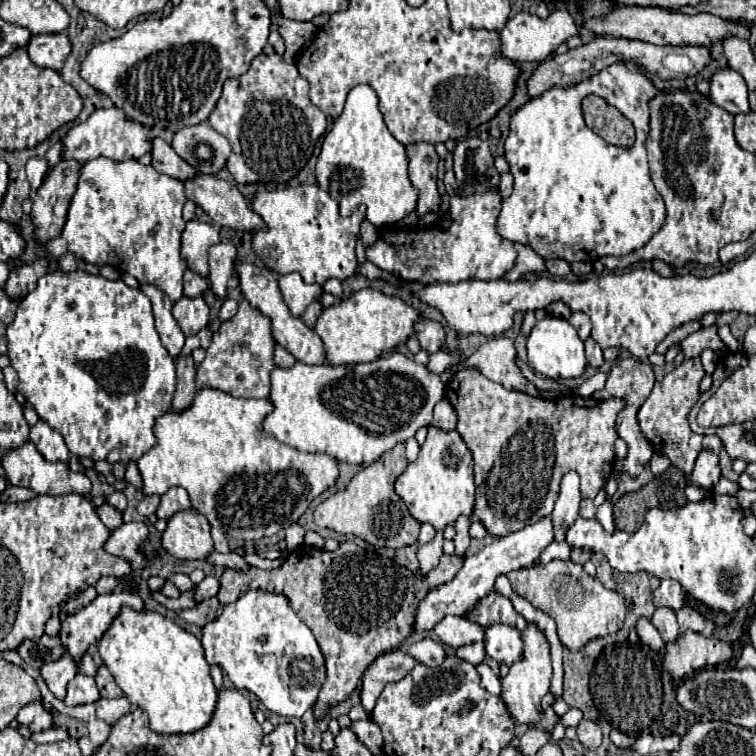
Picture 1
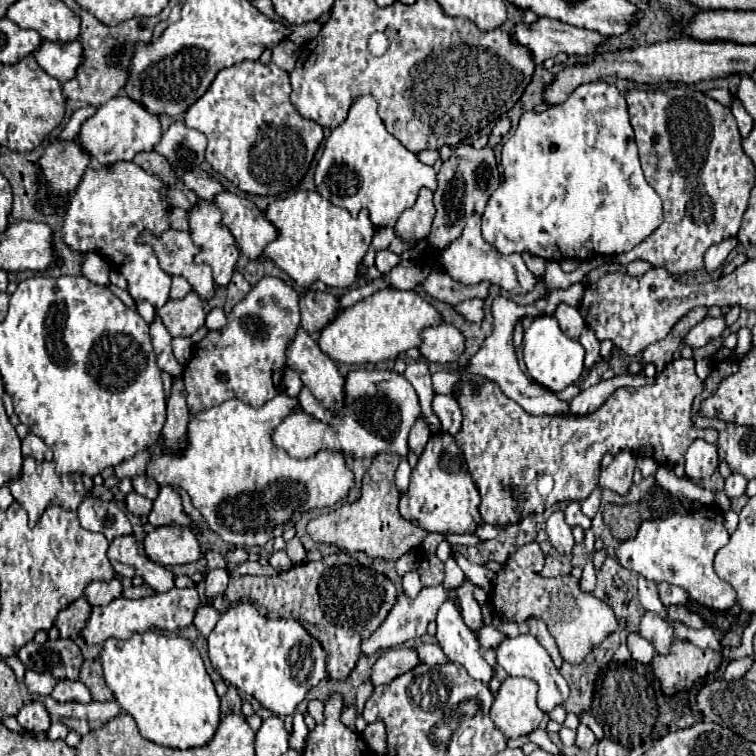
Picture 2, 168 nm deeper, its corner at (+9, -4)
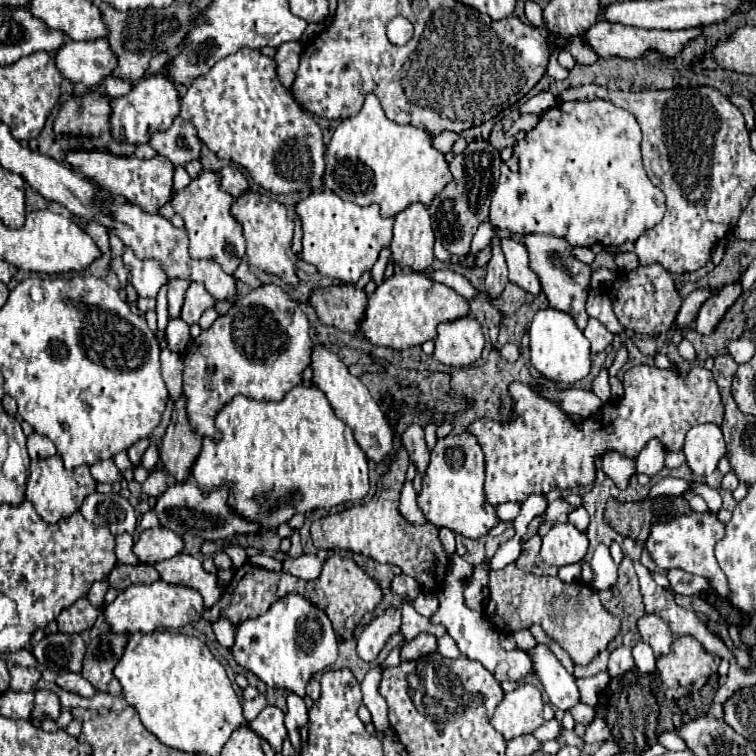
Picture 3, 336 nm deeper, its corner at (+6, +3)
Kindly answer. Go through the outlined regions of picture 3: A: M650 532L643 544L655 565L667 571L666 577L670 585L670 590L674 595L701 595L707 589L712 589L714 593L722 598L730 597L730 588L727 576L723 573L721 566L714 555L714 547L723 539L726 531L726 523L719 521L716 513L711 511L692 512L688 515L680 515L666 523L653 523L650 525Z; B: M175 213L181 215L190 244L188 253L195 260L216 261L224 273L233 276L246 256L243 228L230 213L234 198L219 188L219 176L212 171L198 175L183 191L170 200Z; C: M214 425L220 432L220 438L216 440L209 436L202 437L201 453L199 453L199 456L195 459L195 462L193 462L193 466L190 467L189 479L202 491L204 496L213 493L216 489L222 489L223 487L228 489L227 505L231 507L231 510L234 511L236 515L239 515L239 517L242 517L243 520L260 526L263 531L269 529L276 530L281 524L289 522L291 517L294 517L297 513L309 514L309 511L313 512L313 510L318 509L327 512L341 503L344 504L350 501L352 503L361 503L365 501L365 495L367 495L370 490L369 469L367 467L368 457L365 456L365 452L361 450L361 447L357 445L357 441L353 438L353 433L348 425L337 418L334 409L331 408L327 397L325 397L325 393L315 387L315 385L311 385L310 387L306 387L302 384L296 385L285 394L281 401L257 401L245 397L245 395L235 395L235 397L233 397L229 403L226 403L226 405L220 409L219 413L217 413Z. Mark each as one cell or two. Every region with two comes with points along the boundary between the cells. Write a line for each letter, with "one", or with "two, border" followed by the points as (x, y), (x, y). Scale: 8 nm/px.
A: two, border (667, 571), (670, 568), (676, 567), (686, 572), (698, 574), (706, 579), (709, 587)
B: one
C: one

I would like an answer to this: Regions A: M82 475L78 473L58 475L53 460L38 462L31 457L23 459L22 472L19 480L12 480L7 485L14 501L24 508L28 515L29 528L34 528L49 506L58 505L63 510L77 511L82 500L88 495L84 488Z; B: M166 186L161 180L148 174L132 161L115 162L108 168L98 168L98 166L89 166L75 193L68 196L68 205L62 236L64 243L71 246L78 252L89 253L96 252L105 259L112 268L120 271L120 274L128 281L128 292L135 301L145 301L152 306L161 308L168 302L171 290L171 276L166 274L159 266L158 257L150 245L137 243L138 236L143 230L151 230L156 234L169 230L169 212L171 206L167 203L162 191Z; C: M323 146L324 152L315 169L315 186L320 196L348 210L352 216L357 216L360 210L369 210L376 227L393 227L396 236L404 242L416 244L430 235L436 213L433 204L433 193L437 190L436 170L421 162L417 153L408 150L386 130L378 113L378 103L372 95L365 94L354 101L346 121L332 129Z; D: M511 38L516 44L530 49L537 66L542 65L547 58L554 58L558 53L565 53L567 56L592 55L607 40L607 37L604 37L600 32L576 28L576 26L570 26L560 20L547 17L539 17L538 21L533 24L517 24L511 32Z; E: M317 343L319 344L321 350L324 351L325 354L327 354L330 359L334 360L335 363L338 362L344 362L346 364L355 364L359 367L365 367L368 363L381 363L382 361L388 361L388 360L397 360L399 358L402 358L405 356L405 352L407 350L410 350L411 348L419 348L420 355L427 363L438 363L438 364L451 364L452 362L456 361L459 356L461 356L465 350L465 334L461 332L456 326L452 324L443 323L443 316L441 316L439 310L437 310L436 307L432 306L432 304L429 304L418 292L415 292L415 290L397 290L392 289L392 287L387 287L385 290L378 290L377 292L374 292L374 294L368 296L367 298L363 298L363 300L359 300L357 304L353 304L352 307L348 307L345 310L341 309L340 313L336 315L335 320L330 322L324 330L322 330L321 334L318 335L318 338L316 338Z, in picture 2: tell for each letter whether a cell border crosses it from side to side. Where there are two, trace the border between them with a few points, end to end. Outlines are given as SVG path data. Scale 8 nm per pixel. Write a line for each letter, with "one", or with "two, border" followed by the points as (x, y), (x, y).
A: one
B: one
C: two, border (433, 192), (426, 187), (422, 187), (417, 193), (413, 204), (397, 218), (393, 226)
D: one
E: two, border (442, 323), (430, 325), (420, 334), (421, 343), (419, 347)

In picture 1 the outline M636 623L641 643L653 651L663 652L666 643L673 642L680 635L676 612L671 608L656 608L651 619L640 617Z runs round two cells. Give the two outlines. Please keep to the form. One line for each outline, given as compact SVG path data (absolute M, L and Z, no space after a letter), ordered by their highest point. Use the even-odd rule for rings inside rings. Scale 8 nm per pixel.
M656 608L650 620L653 626L660 632L661 639L665 643L673 642L680 635L676 612L671 610L671 608Z
M640 617L636 623L636 632L641 643L647 645L653 651L663 652L666 643L661 639L660 632L653 626L650 618Z

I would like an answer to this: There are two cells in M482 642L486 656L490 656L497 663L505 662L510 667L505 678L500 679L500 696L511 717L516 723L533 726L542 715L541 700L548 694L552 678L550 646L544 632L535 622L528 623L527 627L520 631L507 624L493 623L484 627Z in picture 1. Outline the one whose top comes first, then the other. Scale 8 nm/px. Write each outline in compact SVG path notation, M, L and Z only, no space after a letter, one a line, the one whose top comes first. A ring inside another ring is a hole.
M535 622L528 623L520 632L523 643L522 658L513 662L505 678L500 679L500 696L516 723L533 726L542 715L541 700L545 694L548 694L552 678L550 646L544 632Z
M501 623L486 625L482 642L486 656L490 656L497 663L505 662L511 667L513 662L522 658L523 643L521 632L517 628Z

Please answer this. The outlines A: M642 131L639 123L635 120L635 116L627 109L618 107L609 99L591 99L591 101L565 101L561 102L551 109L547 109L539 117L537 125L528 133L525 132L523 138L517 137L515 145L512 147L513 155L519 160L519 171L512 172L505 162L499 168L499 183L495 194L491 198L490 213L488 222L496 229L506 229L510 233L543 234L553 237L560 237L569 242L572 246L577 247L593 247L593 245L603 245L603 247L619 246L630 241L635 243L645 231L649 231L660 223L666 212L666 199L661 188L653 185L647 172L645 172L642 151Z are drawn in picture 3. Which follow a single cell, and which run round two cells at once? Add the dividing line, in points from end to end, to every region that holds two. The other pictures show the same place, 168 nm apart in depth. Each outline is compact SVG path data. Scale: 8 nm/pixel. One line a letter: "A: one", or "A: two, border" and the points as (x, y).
A: one

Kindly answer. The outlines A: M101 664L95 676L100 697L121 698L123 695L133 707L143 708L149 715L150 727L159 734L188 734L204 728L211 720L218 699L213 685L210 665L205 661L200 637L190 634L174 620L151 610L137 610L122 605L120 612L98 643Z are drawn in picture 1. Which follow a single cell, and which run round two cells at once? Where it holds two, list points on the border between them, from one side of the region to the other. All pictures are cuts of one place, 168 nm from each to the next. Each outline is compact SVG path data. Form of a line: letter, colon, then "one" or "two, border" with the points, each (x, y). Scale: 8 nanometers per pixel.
A: two, border (101, 664), (108, 669), (114, 682), (123, 694)

